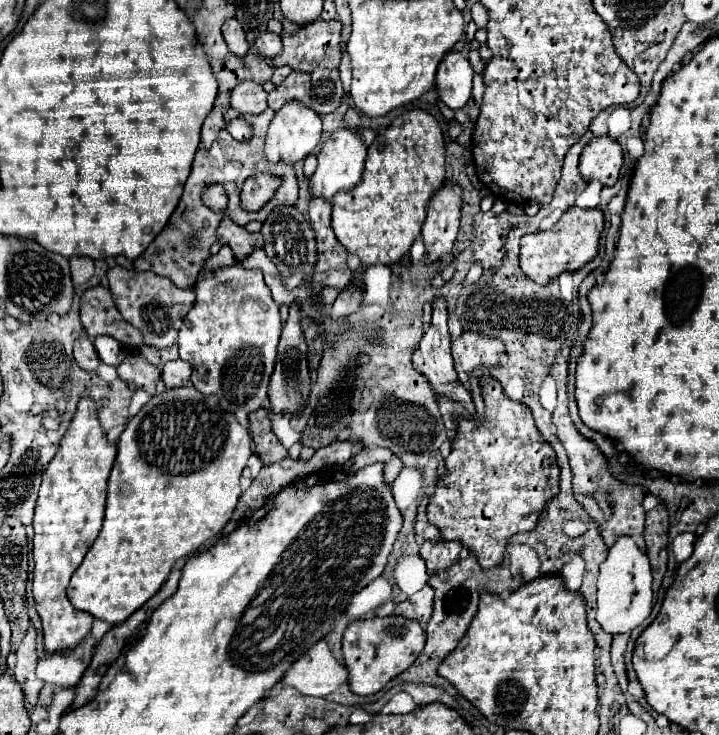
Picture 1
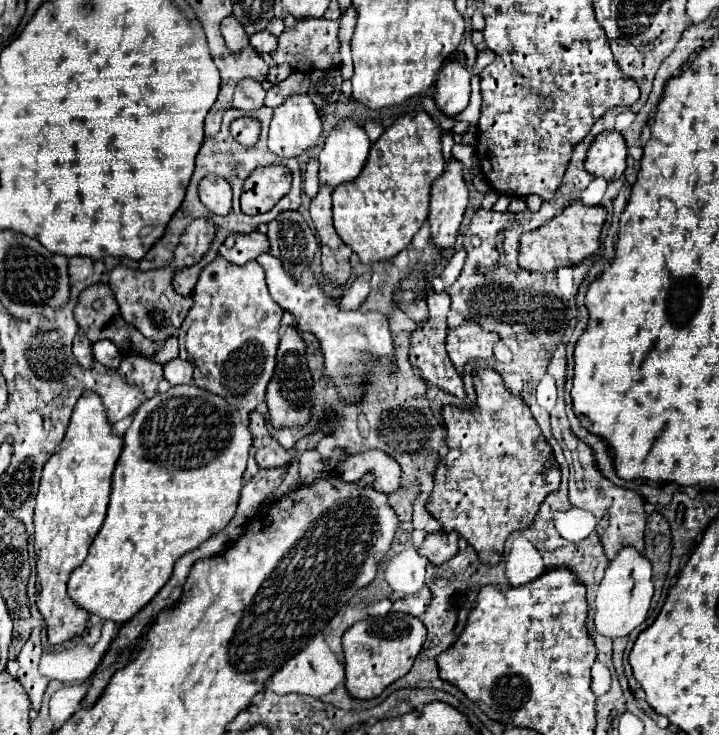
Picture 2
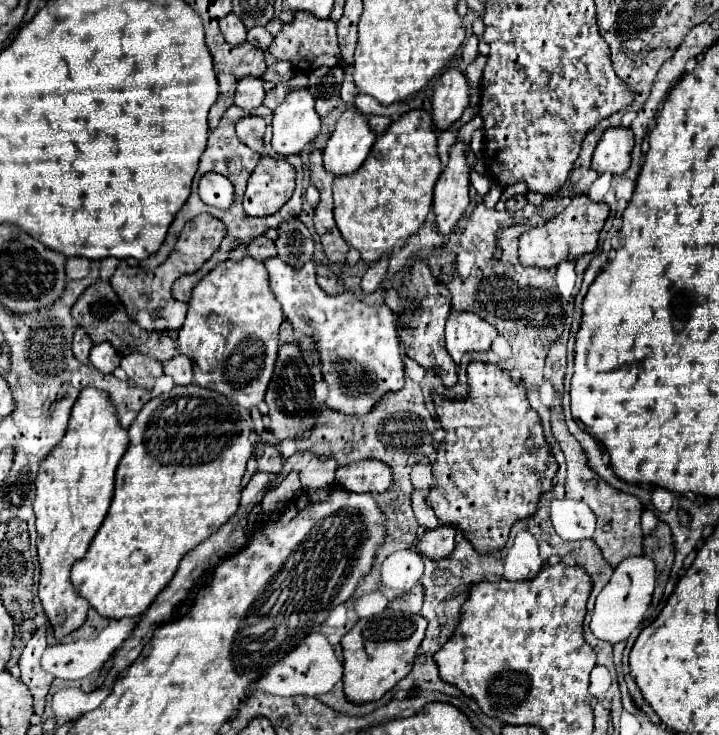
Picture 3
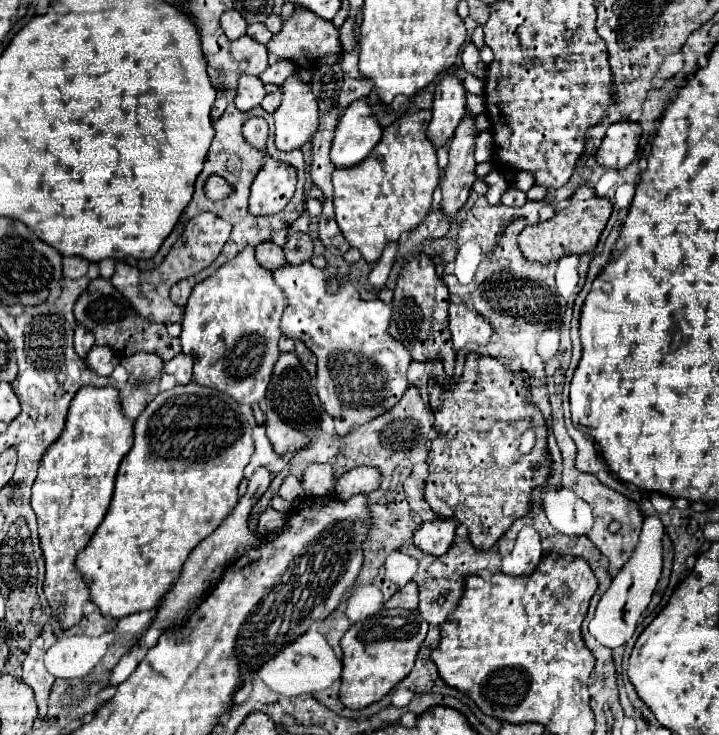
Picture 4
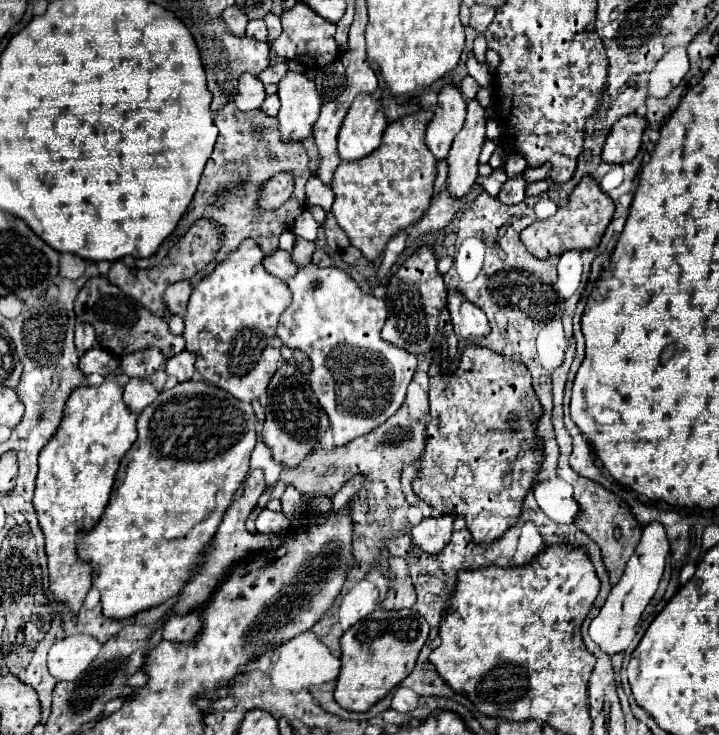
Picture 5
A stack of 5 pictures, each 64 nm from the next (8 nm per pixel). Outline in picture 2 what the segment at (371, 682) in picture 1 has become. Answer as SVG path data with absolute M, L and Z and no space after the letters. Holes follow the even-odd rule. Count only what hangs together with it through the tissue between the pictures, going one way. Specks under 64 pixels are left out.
M390 612L380 618L366 618L352 624L342 636L346 658L346 688L354 698L376 698L386 686L402 678L414 664L426 640L424 624L408 614Z

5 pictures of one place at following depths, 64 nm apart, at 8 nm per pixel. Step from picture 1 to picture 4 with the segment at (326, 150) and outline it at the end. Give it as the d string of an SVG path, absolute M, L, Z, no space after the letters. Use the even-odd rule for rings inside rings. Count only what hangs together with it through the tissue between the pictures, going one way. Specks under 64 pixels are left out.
M362 98L352 102L342 114L334 132L330 148L332 164L336 168L354 168L370 154L380 136L382 130L370 106Z

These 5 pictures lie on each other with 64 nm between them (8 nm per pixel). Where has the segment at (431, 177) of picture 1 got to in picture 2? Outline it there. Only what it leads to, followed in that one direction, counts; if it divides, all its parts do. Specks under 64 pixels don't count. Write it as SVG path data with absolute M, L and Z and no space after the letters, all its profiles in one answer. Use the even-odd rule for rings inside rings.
M408 112L400 116L372 146L366 160L364 170L352 184L344 184L332 192L334 202L334 228L344 244L348 244L358 256L362 264L374 262L388 262L400 250L404 250L414 234L420 230L428 216L428 202L430 202L430 186L436 178L444 172L444 156L442 156L442 128L426 114Z

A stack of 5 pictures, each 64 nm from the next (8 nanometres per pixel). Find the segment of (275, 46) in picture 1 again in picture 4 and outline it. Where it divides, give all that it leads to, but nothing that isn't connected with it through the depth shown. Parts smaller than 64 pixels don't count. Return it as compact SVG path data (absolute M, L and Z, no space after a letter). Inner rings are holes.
M252 24L252 26L248 26L248 32L246 34L250 38L254 38L256 42L260 42L260 44L268 44L270 38L272 38L272 34L268 32L268 28L264 24Z

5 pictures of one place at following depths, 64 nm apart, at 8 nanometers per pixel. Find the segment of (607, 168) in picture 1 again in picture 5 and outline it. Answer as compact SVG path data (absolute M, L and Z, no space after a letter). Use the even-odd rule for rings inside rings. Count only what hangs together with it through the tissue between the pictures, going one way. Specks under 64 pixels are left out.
M636 114L620 118L608 132L602 148L602 160L606 164L628 164L640 150L642 132L646 126L648 124L644 124L644 118Z

